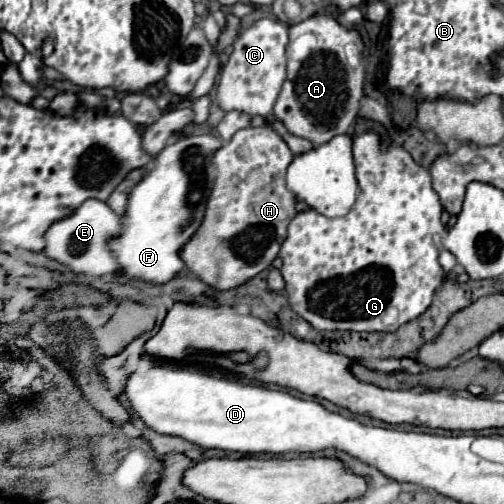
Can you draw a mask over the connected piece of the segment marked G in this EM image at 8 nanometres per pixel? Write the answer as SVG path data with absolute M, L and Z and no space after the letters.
M367 130L363 134L359 134L353 142L353 158L355 158L355 168L357 168L357 180L359 180L359 196L357 196L357 202L355 206L349 210L349 214L345 218L321 218L321 214L313 208L305 210L305 212L299 212L291 224L289 224L289 232L287 232L287 238L285 242L281 244L281 260L283 260L283 266L281 266L281 274L285 278L285 290L287 290L287 296L289 296L289 304L291 308L303 318L307 320L311 326L315 326L317 330L359 330L359 332L395 332L399 326L407 324L409 320L415 320L419 318L429 306L431 306L431 300L433 300L433 294L435 290L439 288L439 284L443 282L445 278L445 272L443 268L439 266L437 262L437 254L439 250L443 248L441 246L441 240L443 240L443 232L445 232L445 226L441 222L441 214L443 214L443 206L439 202L439 196L437 192L431 188L431 174L427 168L419 166L411 154L401 148L401 146L389 146L389 148L383 148L383 142L381 142L381 136L373 130Z

